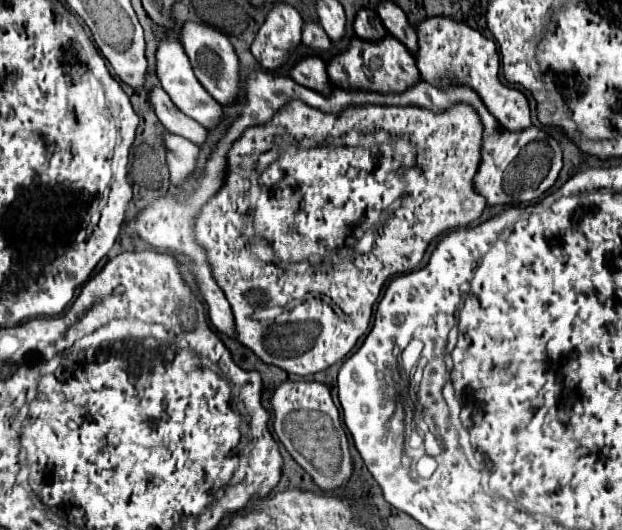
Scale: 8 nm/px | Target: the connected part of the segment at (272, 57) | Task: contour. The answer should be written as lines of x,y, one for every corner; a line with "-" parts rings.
278,2
266,16
260,32
250,46
250,52
264,70
280,70
292,50
302,42
302,18
290,6

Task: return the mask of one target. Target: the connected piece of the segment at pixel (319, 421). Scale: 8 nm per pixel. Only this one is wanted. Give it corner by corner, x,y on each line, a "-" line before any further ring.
288,380
280,384
272,394
272,408
274,408
274,432
278,434
286,450
292,454
292,458
312,476
314,484
326,492
346,486
352,476
352,456
348,450
348,438
341,423
340,413
332,402
330,390
320,382

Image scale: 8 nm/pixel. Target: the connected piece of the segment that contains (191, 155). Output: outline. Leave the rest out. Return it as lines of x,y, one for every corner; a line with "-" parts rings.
164,134
162,138
164,138
164,146
168,150
166,160
168,160
172,184
180,188
194,174
200,150
196,144
192,144
186,138
180,138
176,134

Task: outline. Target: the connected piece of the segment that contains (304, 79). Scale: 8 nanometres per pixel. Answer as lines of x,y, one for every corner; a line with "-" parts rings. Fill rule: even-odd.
310,56
310,58
304,58
300,60
292,72
290,72
292,80
296,80
298,84
306,86
306,88
312,88
312,90
318,90
320,94
330,94
330,78
326,74
326,64
316,58
316,56

